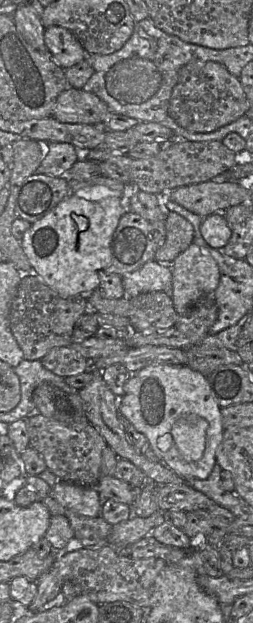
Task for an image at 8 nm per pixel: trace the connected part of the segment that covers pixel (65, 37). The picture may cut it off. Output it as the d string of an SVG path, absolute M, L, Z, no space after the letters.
M49 26L45 28L44 41L53 60L63 69L86 58L87 52L81 42L64 27Z

